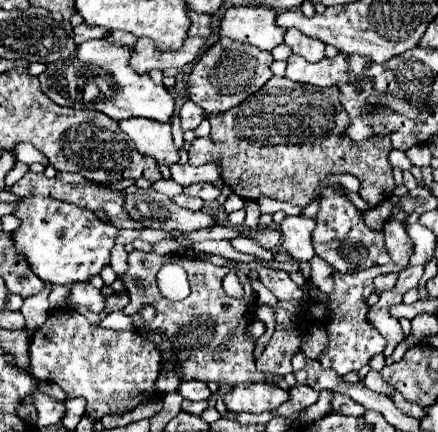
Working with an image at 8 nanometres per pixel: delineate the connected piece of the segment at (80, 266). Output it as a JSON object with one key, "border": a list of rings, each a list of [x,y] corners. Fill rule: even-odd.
{"border":[[[29,196],[15,204],[13,212],[21,226],[11,234],[15,250],[31,264],[35,276],[47,284],[71,284],[87,282],[93,274],[109,262],[109,252],[115,244],[117,232],[111,224],[97,220],[91,210],[83,210],[75,204],[47,198]]]}

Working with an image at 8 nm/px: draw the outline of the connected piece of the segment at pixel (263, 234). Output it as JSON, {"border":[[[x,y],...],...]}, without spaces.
{"border":[[[253,230],[251,236],[253,236],[253,238],[259,242],[259,246],[263,246],[265,250],[277,248],[277,246],[279,246],[279,238],[281,238],[281,234],[277,234],[277,230]]]}

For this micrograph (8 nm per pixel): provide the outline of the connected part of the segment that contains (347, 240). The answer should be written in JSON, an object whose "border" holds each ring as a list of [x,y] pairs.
{"border":[[[325,190],[321,196],[317,226],[313,230],[313,248],[319,258],[323,258],[341,274],[389,262],[389,254],[383,242],[383,232],[369,230],[361,220],[361,212],[343,194],[335,190]]]}

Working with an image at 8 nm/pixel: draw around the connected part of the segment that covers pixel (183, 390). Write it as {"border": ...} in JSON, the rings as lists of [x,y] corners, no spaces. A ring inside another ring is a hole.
{"border":[[[189,380],[189,382],[183,382],[177,392],[185,398],[185,400],[207,400],[211,396],[211,390],[207,388],[207,384],[203,382],[197,382],[197,380]]]}

